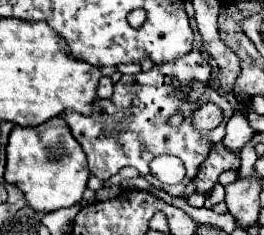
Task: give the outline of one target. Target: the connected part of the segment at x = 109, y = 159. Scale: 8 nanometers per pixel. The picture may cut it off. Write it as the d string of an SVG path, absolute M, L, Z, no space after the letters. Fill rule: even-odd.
M196 49L190 53L178 57L172 63L160 63L154 65L150 71L140 71L138 75L124 75L118 85L116 85L116 97L110 99L96 99L92 107L92 115L80 115L76 111L66 111L62 117L72 129L72 135L76 141L82 145L90 173L102 181L108 181L112 175L116 175L122 167L134 167L142 177L146 177L154 187L164 189L170 195L182 195L184 187L196 177L198 167L204 163L208 157L208 151L212 149L212 143L218 143L224 139L226 133L226 123L234 115L234 107L228 103L224 95L220 95L216 89L210 85L212 79L212 67L204 59L204 55ZM192 83L202 83L206 85L204 95L196 101L190 103L186 101L188 91L192 89ZM206 101L212 101L222 107L224 111L224 121L212 129L212 131L198 131L192 127L192 111ZM174 113L184 115L184 123L178 127L170 127L168 119ZM156 155L176 155L182 159L186 167L186 179L178 185L164 185L158 179L150 177L150 161Z

